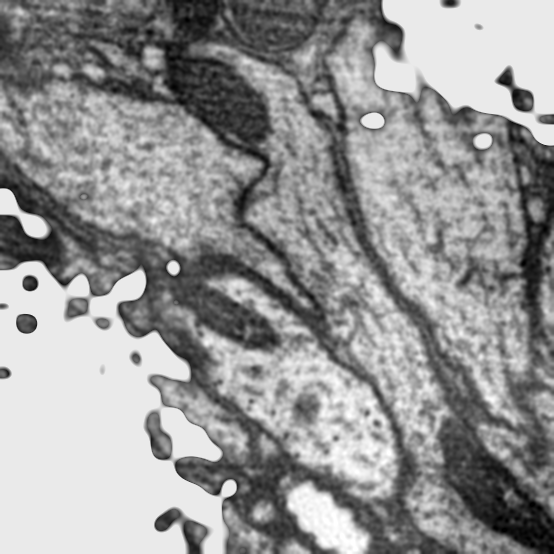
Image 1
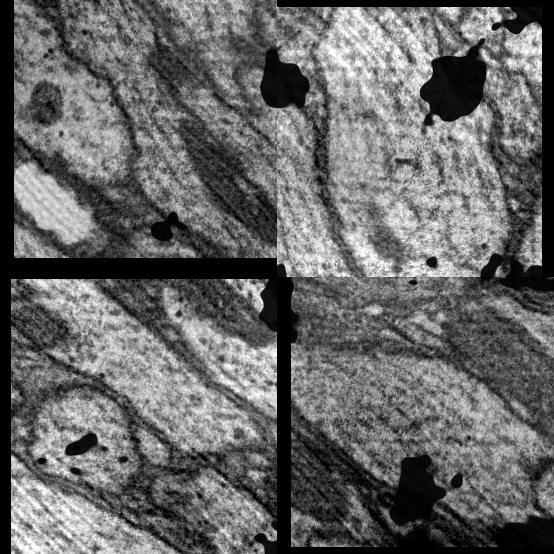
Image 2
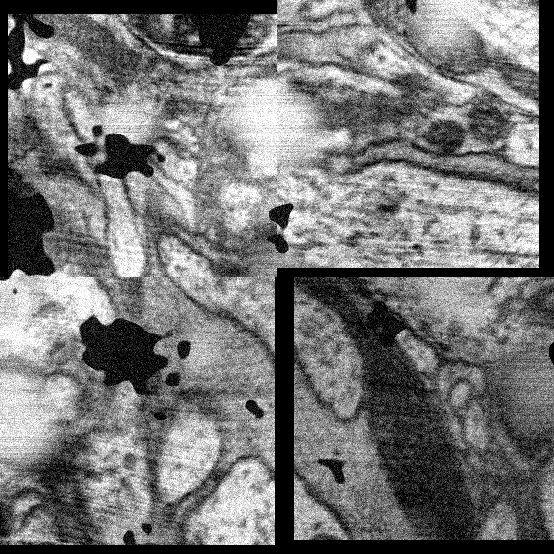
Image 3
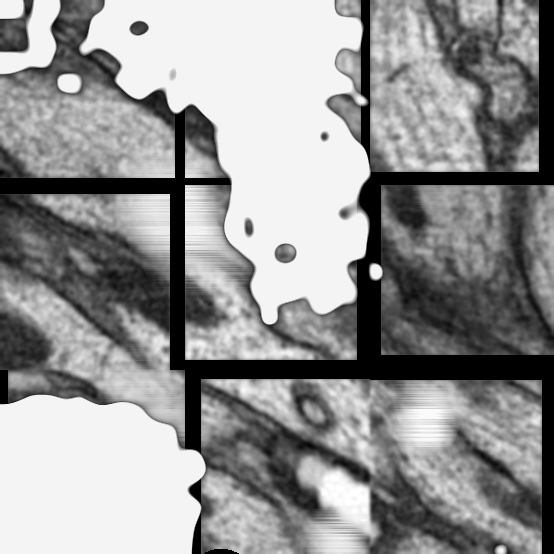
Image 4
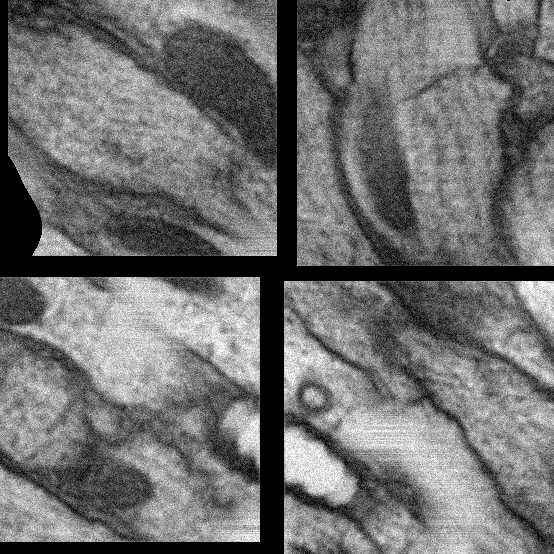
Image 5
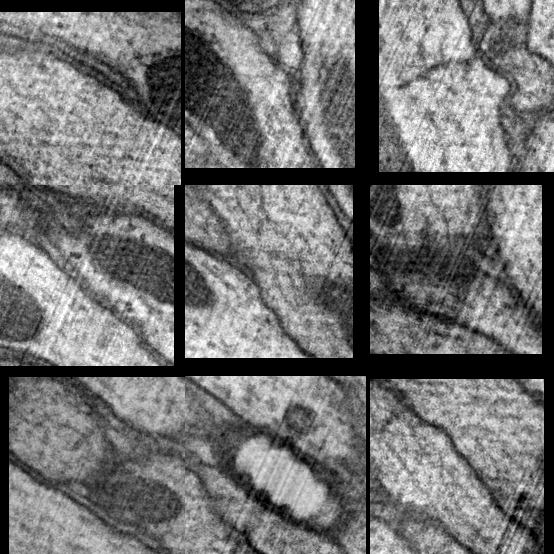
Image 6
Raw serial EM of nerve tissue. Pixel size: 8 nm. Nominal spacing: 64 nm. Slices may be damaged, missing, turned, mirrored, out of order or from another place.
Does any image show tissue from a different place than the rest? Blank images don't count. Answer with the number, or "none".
3

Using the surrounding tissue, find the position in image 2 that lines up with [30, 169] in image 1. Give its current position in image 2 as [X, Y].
[334, 430]

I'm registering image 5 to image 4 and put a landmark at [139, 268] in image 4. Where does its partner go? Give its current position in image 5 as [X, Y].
[169, 226]

